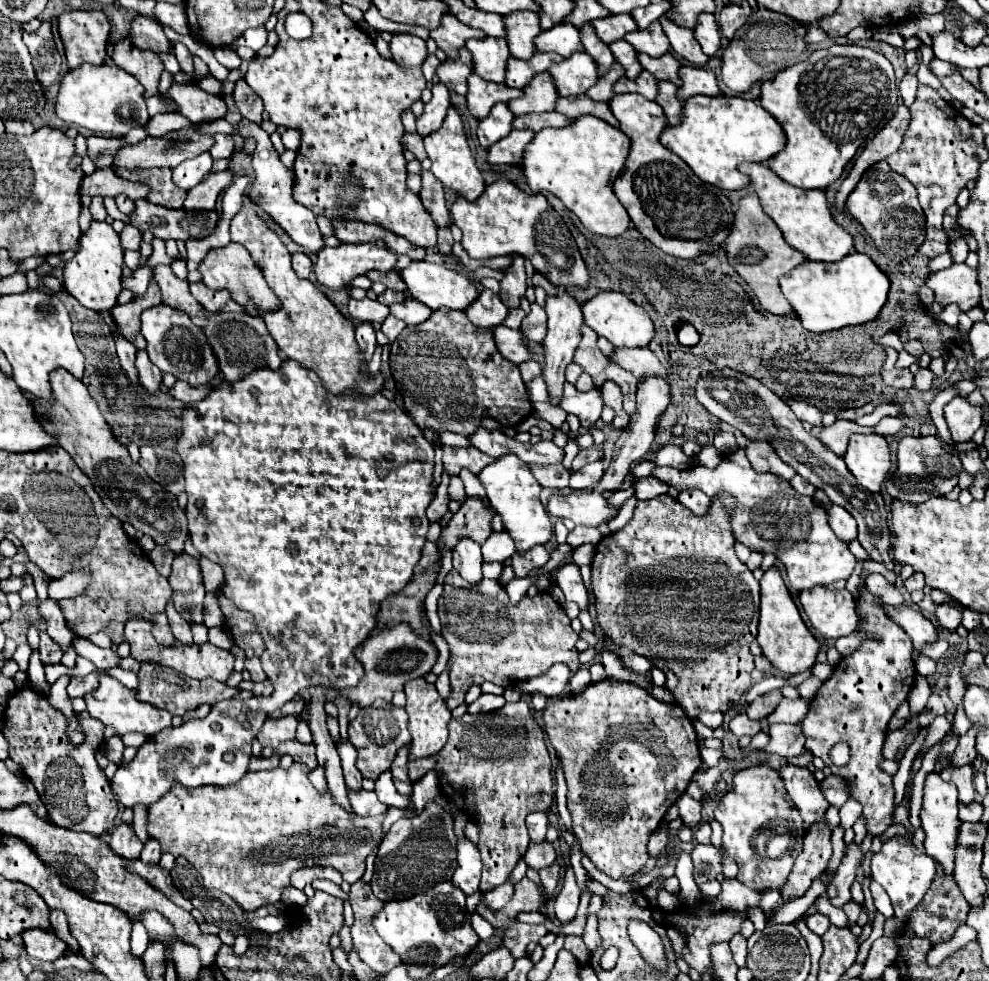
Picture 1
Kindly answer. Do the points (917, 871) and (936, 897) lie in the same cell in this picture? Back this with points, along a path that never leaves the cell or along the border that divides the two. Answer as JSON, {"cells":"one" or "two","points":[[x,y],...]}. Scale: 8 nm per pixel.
{"cells":"two","points":[[906,921],[928,892],[938,869]]}

